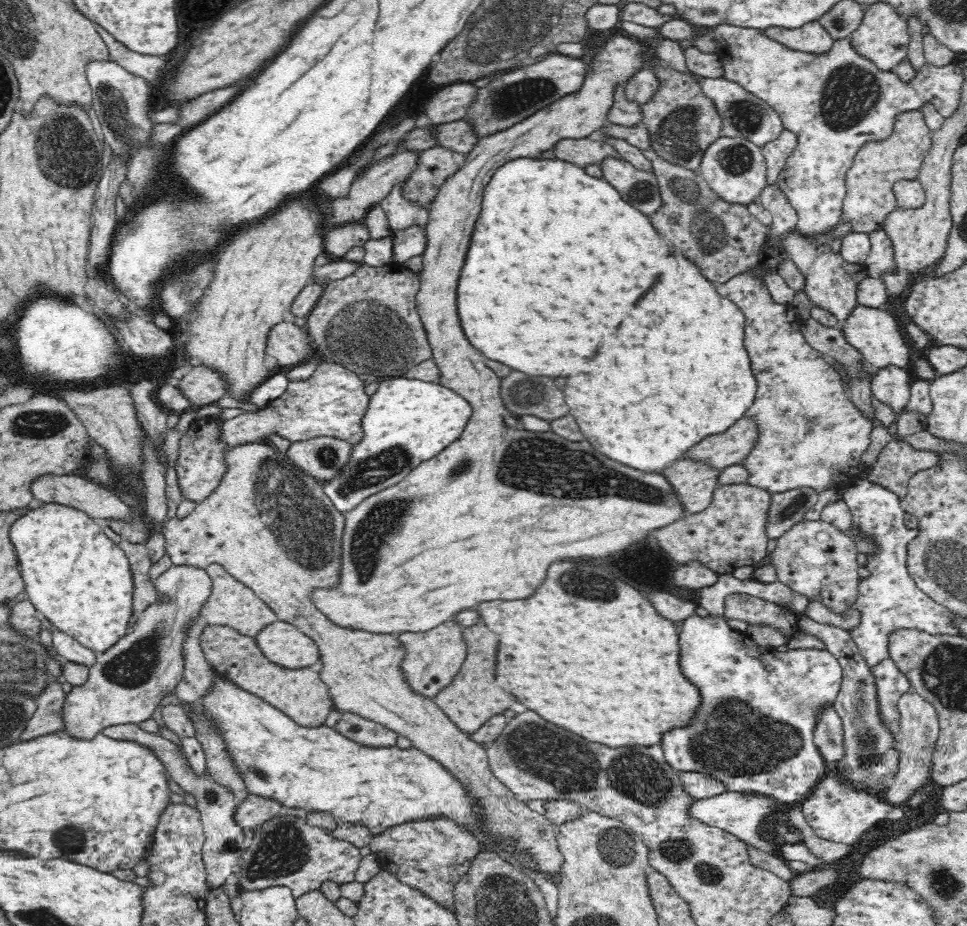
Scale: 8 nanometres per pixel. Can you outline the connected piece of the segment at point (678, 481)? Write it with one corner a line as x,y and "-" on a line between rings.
676,459
661,470
661,475
670,482
674,495
680,500
684,515
703,512
710,502
714,490
718,488
720,469
690,459

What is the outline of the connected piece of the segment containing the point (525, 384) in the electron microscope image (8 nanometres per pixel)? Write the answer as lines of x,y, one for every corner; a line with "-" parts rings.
516,370
502,378
500,396
504,400
507,412
518,418
536,416
547,421
569,413
564,394
560,394
552,378
538,376
538,392
532,390
532,384
536,384
536,378

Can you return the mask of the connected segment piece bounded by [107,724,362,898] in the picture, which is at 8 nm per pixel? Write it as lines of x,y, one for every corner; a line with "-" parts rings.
137,724
109,727
107,733
114,740
126,740
144,746
144,749
148,749
152,755
156,756
156,759
163,764
165,770
182,789
191,792
195,796
195,806
202,815
203,831
205,832
205,839
202,845
202,858
207,870
206,881
208,882
208,890
222,886
226,882
226,878
235,872
239,878
238,886
240,891
256,891
263,888
285,886
291,890
292,896
295,898
300,898
300,896
304,896
308,892
321,890
321,887
326,882
335,882
340,885
355,881
354,874
356,874
358,866
360,866
362,855
360,855
359,849
348,841
338,840
328,831
308,825
304,821
304,818
284,815
282,817
271,818
264,822
264,824
261,824
255,832
251,845
246,848
244,834
242,833
243,828
238,826
233,819
233,812
238,801
223,786
214,782
206,774
197,779
191,768
186,765
186,756
182,754
183,752
179,752
176,744
162,737
161,734
154,735
143,731

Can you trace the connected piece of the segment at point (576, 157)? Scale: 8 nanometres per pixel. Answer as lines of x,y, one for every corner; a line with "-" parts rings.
596,137
560,139
553,148
557,159
568,161
582,168
585,164
598,165
607,156
620,157
609,144
604,144

